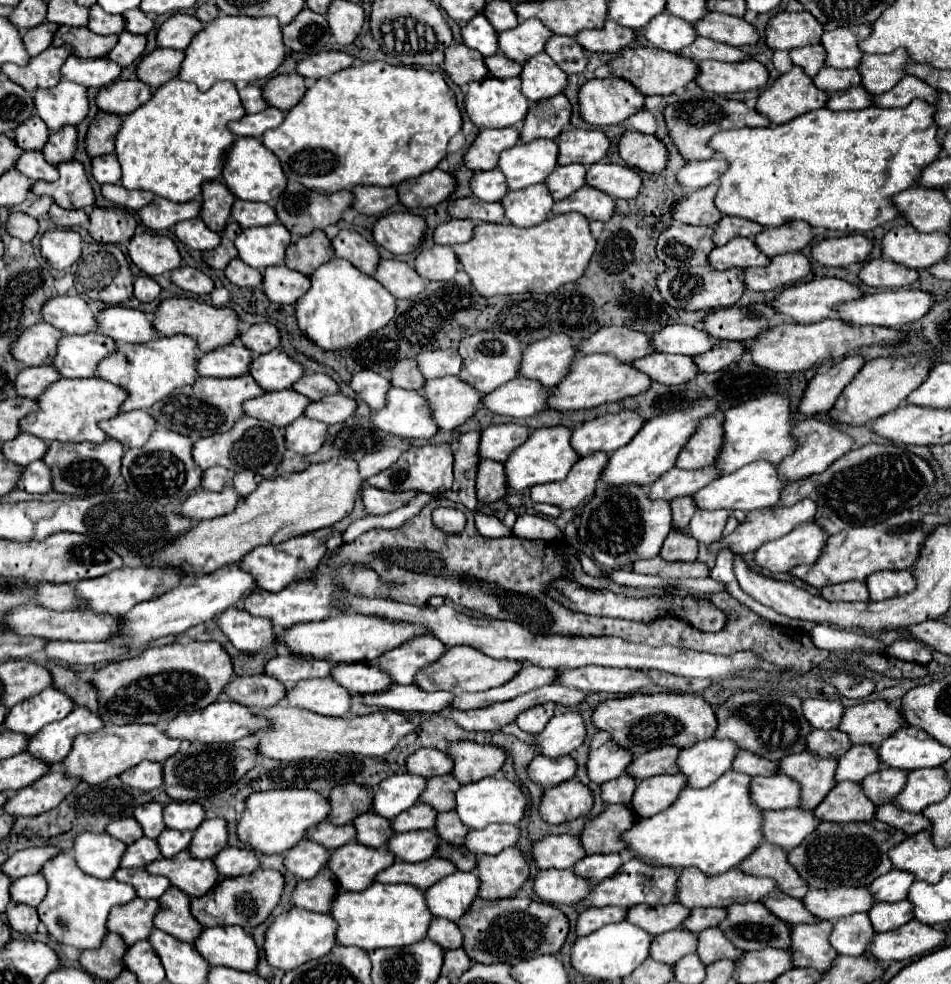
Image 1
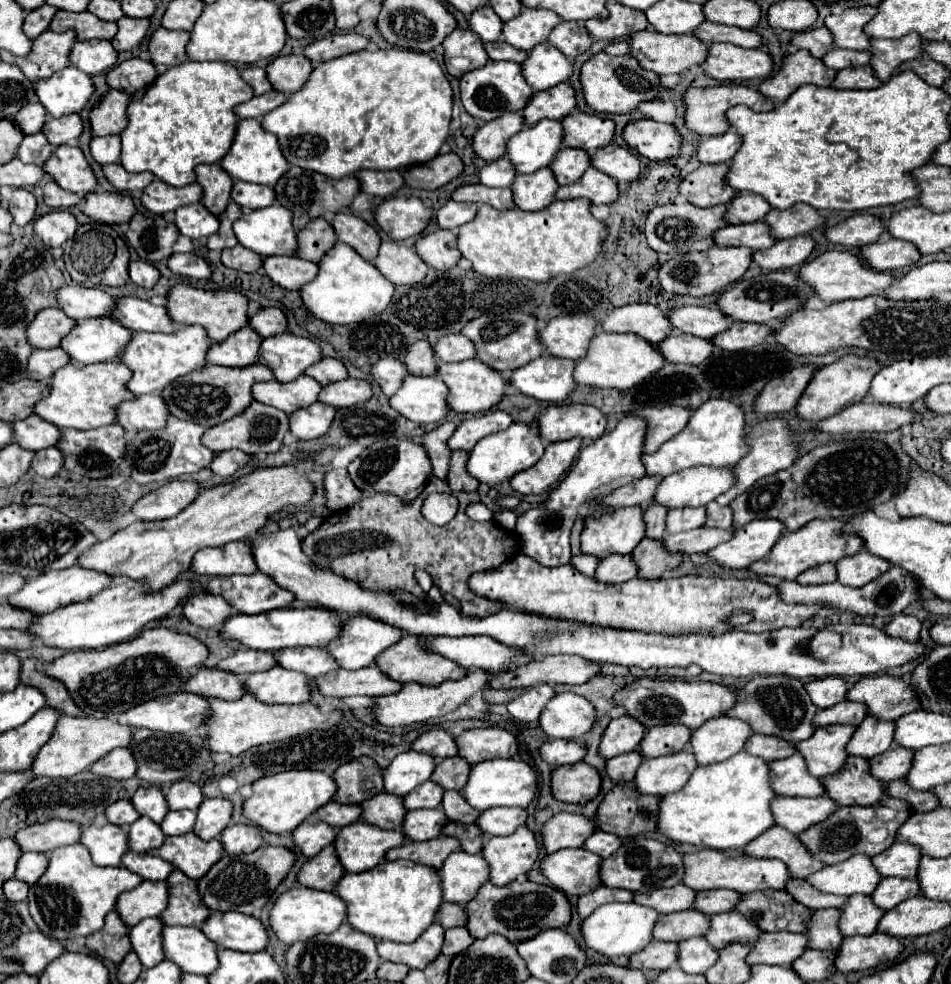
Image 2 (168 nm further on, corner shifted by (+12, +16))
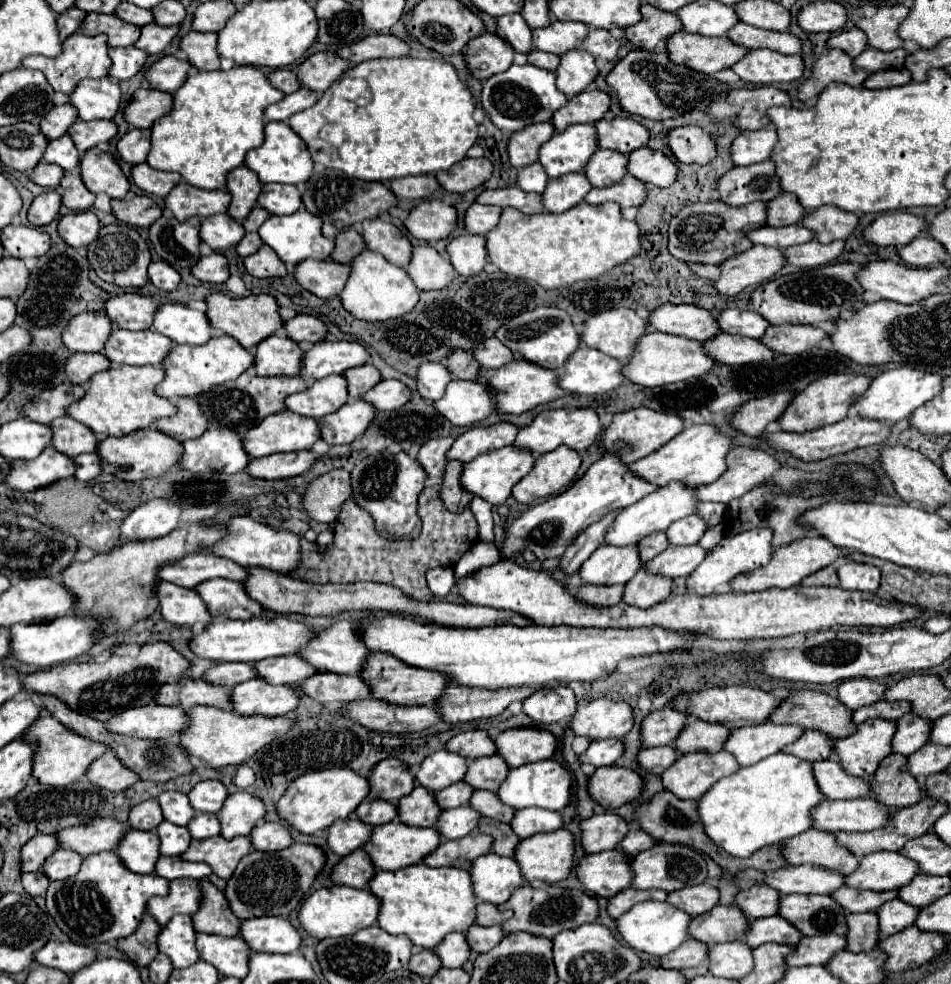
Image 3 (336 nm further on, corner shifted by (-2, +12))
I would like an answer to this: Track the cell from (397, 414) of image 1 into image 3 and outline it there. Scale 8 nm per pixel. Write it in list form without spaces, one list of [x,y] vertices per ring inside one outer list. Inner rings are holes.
[[[451,380],[445,396],[433,404],[455,426],[473,426],[473,420],[485,420],[495,412],[493,390],[481,382]]]

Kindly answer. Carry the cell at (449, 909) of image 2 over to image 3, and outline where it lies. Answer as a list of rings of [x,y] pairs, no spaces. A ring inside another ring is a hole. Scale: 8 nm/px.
[[[479,904],[477,906],[477,924],[479,926],[495,926],[503,924],[505,920],[511,918],[511,910],[499,910],[495,904]]]

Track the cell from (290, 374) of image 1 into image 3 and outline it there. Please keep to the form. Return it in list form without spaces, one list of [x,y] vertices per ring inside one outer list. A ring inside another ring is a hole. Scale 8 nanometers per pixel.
[[[323,340],[309,348],[303,358],[303,378],[325,378],[331,374],[343,374],[349,368],[369,362],[371,352],[359,342],[331,342]]]

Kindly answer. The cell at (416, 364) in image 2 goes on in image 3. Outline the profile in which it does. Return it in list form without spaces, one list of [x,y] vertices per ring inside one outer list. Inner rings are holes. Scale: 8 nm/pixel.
[[[455,350],[449,356],[447,368],[451,368],[451,374],[455,378],[461,378],[461,380],[477,380],[479,372],[483,370],[479,366],[479,362],[473,358],[473,354],[471,352],[463,352],[463,350]]]

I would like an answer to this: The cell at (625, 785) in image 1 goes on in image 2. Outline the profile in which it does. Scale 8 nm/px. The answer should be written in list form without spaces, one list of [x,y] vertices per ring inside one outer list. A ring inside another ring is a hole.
[[[627,752],[621,756],[615,756],[611,760],[607,760],[607,776],[613,782],[631,782],[635,778],[635,772],[639,768],[639,764],[643,762],[643,756],[639,752]]]

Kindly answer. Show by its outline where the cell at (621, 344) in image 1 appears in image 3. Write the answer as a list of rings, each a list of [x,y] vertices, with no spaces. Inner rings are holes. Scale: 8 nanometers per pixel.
[[[693,304],[659,306],[649,318],[649,328],[667,332],[667,334],[693,338],[699,342],[711,340],[717,334],[721,334],[715,314],[711,310],[705,310],[705,308],[699,308]]]

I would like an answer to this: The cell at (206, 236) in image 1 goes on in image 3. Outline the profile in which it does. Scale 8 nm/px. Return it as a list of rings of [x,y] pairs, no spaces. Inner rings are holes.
[[[215,214],[201,220],[201,240],[213,250],[227,250],[237,246],[243,236],[243,224],[239,224],[229,214]]]

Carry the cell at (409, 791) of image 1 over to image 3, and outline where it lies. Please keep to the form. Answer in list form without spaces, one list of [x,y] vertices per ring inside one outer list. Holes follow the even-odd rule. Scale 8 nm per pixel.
[[[439,750],[423,760],[415,778],[425,788],[431,788],[431,792],[439,792],[463,780],[465,772],[467,772],[467,758],[449,750]]]

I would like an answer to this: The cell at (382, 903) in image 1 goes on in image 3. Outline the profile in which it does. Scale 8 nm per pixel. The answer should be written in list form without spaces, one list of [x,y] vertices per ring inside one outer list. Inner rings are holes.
[[[427,864],[407,866],[395,872],[379,870],[369,884],[381,898],[379,926],[389,934],[407,934],[419,948],[437,948],[451,932],[467,932],[475,922],[477,898],[473,894],[471,874],[463,868],[431,868]]]

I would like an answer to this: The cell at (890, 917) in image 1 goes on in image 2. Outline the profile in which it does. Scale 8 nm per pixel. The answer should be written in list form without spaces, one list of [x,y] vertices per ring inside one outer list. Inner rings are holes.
[[[883,878],[879,886],[873,890],[871,898],[877,908],[883,912],[895,908],[899,902],[913,898],[919,894],[917,880],[903,880],[903,878]]]

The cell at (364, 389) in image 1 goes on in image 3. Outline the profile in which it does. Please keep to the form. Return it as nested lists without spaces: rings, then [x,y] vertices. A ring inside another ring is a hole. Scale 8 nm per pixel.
[[[423,362],[417,374],[417,390],[425,400],[439,400],[453,380],[449,368],[441,362]]]

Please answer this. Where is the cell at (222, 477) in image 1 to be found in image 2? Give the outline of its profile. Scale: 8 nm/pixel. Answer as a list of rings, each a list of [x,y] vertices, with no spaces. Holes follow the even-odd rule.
[[[229,450],[229,452],[215,452],[211,464],[209,464],[209,470],[217,476],[223,476],[223,478],[229,478],[235,474],[237,468],[241,468],[243,464],[247,464],[251,460],[249,454],[241,452],[241,450]]]

